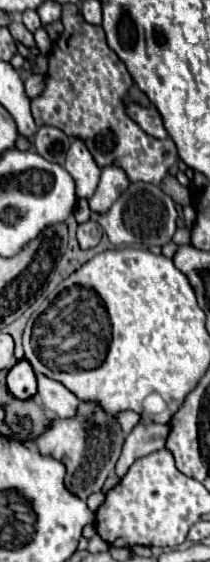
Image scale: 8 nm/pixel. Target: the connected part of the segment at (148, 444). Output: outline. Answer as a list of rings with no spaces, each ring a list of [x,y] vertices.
[[[152,421],[138,423],[124,441],[124,447],[122,447],[120,459],[116,463],[116,471],[114,471],[116,477],[118,479],[124,477],[136,459],[162,449],[166,443],[166,437],[168,437],[168,429],[170,429],[168,425],[158,425]]]

